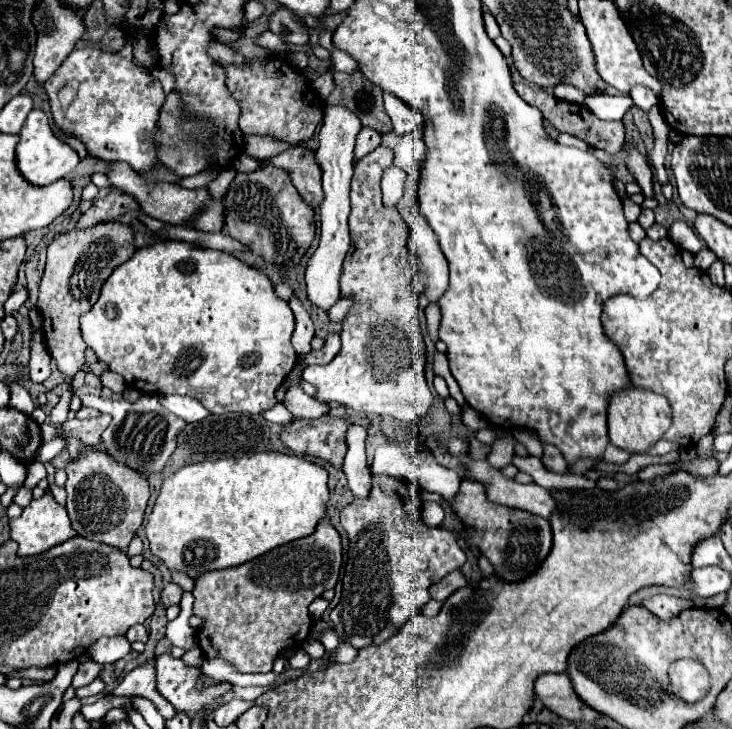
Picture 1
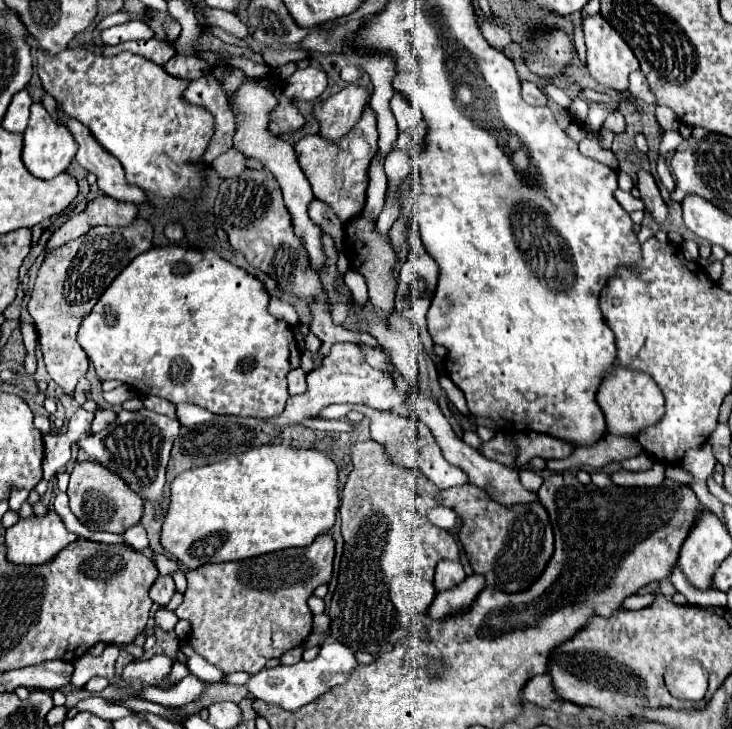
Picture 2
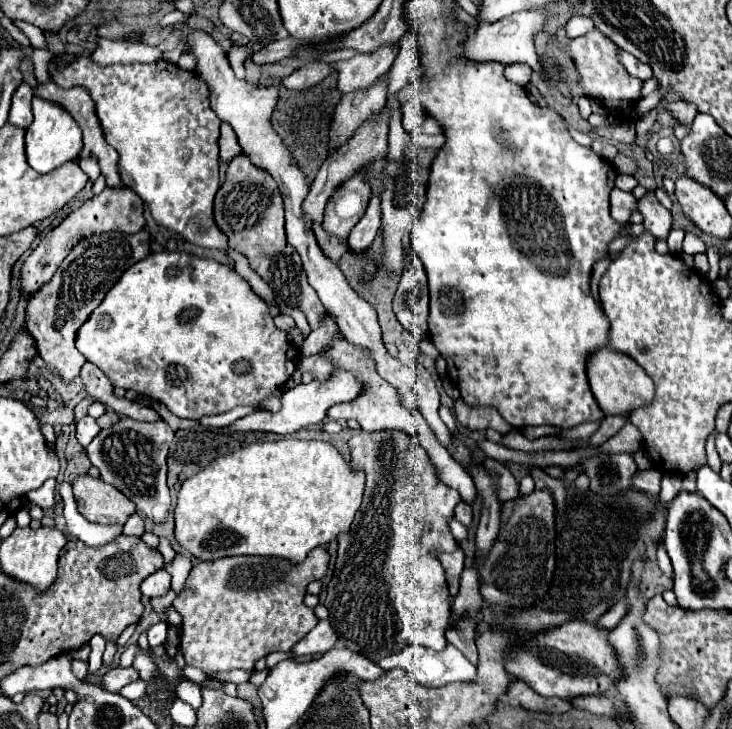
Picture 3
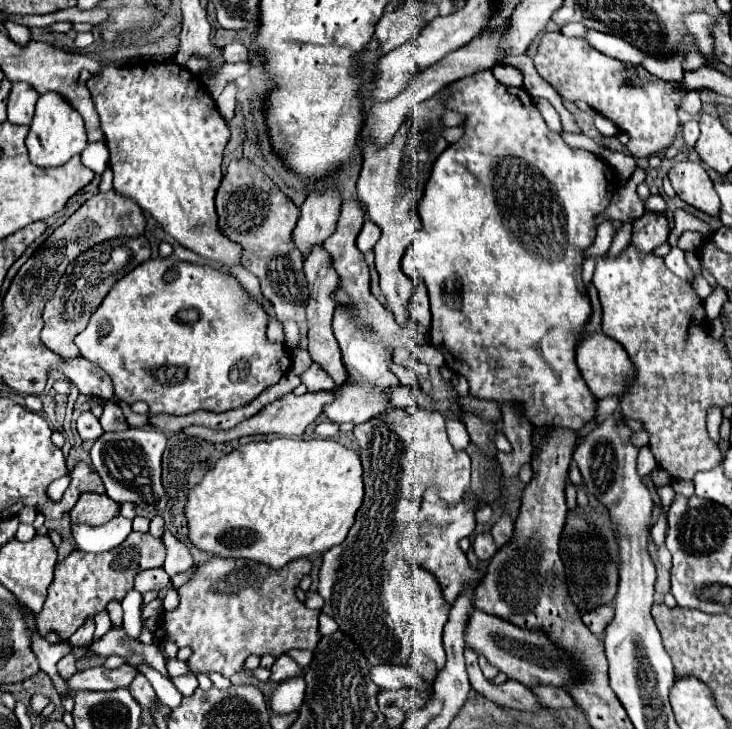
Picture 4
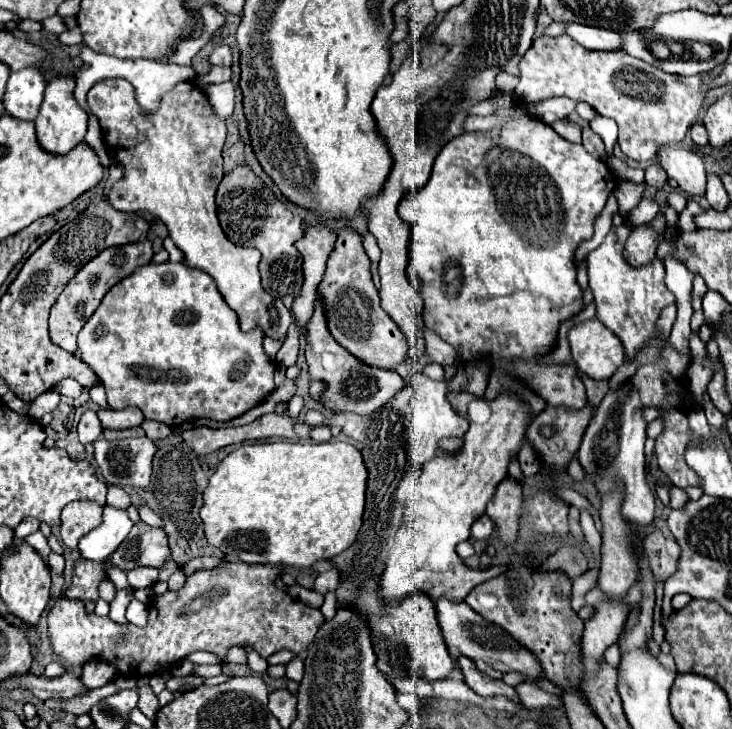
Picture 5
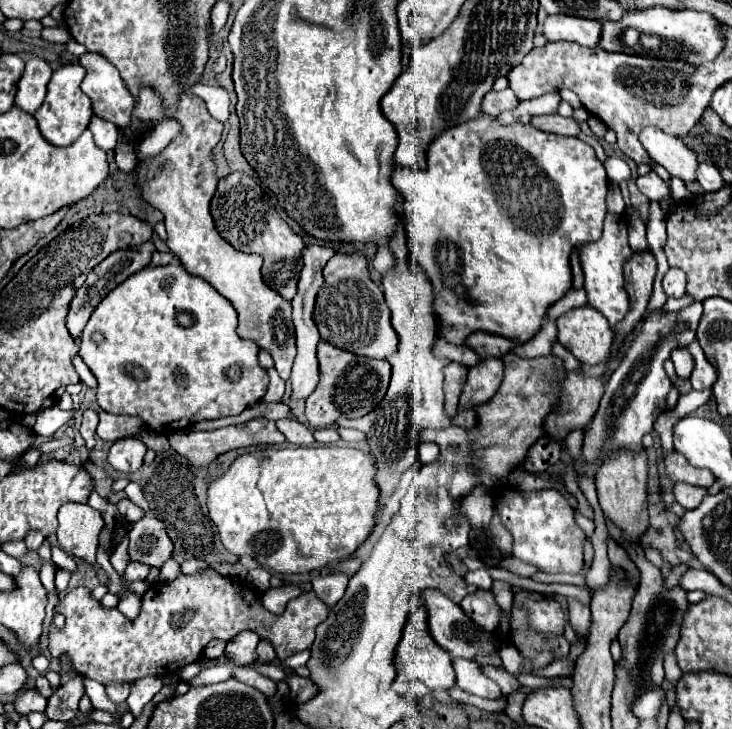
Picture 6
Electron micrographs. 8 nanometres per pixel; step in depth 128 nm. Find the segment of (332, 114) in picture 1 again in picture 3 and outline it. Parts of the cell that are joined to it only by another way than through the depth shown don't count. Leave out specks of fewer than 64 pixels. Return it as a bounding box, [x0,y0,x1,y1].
[336,44,398,94]

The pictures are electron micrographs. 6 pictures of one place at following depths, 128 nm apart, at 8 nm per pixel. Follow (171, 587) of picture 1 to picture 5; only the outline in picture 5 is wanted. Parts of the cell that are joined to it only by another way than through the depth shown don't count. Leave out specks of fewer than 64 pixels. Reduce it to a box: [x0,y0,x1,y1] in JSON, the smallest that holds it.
[128,568,158,588]

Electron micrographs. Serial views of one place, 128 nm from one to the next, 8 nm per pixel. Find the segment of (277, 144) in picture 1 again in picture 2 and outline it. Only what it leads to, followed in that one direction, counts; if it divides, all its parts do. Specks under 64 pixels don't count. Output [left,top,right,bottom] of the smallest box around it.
[294,108,378,224]

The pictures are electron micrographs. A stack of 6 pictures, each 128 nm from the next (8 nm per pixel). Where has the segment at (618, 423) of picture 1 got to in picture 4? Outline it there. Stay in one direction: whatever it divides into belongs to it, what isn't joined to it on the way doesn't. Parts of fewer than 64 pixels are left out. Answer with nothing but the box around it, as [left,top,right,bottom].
[576,332,634,400]

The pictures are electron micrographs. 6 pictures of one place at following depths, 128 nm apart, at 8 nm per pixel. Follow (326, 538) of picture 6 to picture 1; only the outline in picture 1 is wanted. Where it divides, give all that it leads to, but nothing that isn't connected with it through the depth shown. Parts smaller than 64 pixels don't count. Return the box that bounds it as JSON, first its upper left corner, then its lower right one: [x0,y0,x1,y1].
[146,452,328,578]

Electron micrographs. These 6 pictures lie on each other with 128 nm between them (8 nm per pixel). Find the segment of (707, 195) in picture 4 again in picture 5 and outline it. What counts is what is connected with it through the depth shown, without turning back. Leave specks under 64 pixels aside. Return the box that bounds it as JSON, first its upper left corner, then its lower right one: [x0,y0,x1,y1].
[658,146,706,196]

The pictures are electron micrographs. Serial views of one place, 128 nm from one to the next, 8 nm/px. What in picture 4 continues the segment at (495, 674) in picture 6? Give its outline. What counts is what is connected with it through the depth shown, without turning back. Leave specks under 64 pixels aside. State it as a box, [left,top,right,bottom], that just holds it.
[530,686,574,708]

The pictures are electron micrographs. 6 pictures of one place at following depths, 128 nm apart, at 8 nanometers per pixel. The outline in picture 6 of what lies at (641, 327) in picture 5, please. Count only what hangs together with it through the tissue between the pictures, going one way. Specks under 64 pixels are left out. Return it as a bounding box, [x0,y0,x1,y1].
[578,214,632,326]

